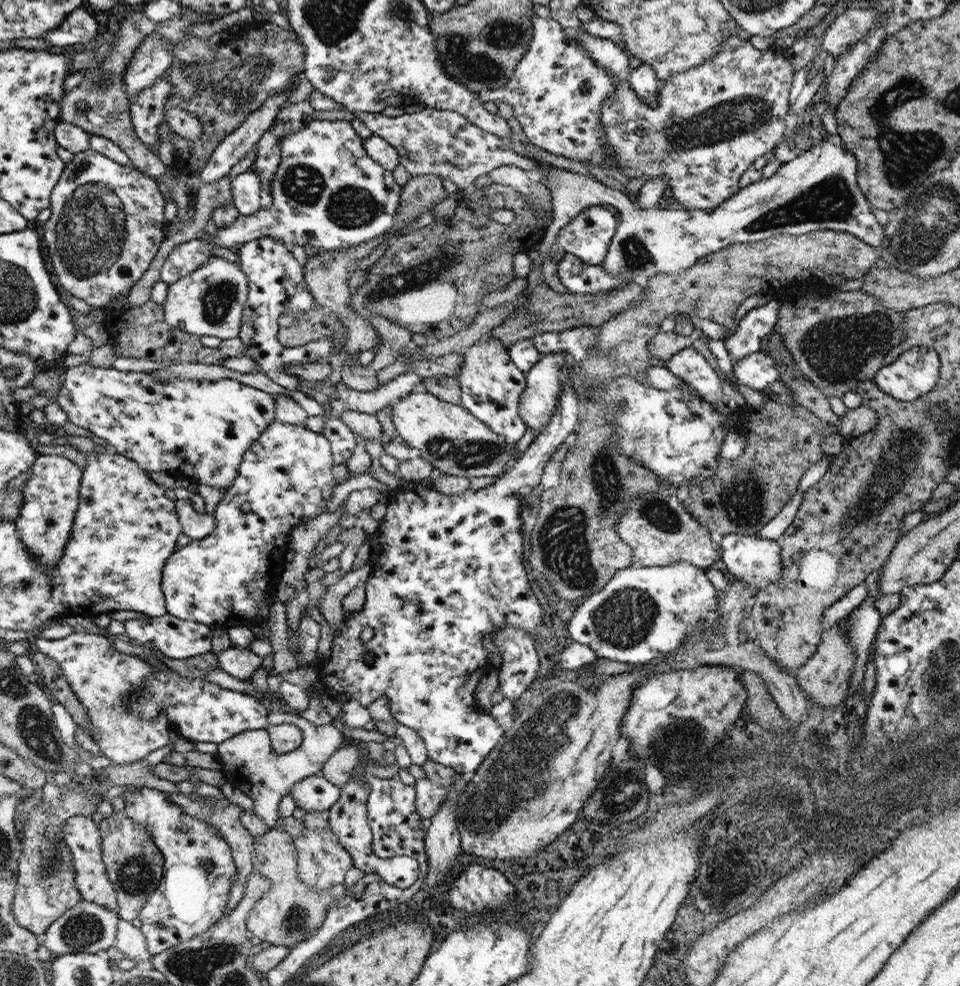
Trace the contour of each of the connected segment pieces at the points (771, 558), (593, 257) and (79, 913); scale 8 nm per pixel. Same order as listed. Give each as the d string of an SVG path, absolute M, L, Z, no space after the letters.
M736 533L722 535L717 537L717 540L722 549L721 559L726 564L729 574L746 581L748 587L754 587L756 592L780 579L782 556L780 556L781 546L778 541L758 538L756 535L748 536Z
M588 205L585 210L560 228L557 245L590 265L600 265L617 232L618 219L606 206Z
M82 899L75 907L69 908L56 919L44 934L44 944L55 956L76 953L97 953L115 946L118 940L118 924L121 921L118 910L108 909L104 905Z

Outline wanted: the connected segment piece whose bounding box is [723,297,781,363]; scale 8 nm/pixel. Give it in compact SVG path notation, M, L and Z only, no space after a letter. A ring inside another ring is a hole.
M781 297L774 298L750 310L736 331L723 340L733 363L760 350L761 340L774 332L780 319L780 301Z

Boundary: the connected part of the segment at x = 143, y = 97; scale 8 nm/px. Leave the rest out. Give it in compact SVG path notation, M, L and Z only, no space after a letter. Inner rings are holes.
M166 72L158 77L152 87L142 91L136 101L131 103L130 113L132 124L144 144L160 144L158 128L165 121L164 105L172 94L174 84L166 79Z

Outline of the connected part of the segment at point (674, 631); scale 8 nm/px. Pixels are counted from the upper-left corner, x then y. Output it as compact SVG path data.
M674 561L671 565L663 567L638 566L634 568L630 566L616 571L600 591L593 592L583 599L574 612L573 619L570 619L568 634L573 642L579 642L594 650L598 658L631 665L660 664L665 661L665 656L677 654L677 648L684 643L686 637L700 639L696 638L696 635L702 633L704 629L714 629L714 627L692 626L702 618L711 620L711 624L715 624L720 619L718 592L704 569L686 561Z

